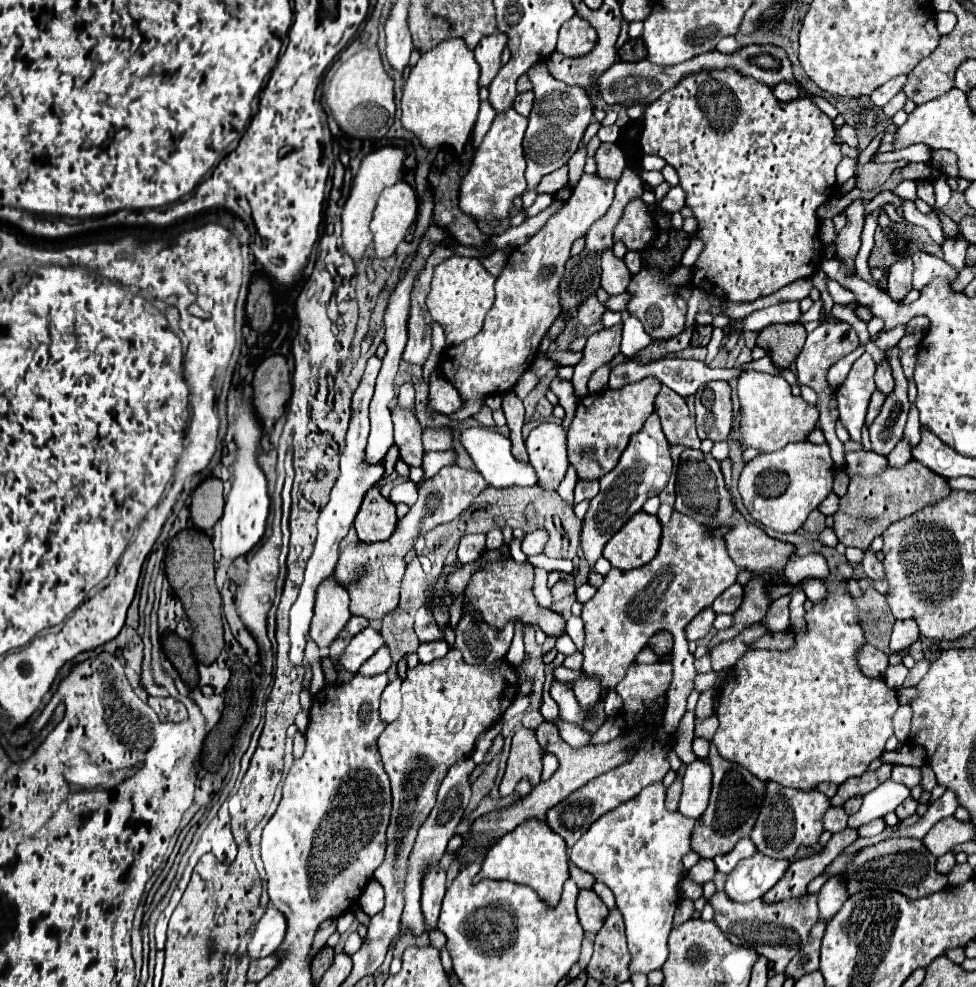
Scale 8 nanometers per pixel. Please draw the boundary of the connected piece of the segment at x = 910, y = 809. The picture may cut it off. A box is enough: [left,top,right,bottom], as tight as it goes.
[897,798,917,820]

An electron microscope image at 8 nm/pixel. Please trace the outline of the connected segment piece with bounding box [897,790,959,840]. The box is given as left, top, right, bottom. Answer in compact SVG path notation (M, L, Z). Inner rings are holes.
M947 790L939 800L935 800L935 802L929 804L927 814L925 814L915 826L903 826L903 824L901 824L897 836L911 836L911 838L919 838L919 840L921 840L923 834L929 832L929 828L931 828L935 822L939 822L941 818L947 818L947 816L953 816L955 810L957 810L957 806L959 806L959 802L957 802L955 792Z

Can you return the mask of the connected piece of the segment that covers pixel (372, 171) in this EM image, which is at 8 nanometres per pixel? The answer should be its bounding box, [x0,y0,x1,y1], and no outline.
[341,148,405,264]

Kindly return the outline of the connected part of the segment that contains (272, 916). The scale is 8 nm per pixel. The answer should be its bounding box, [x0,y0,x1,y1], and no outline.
[247,908,287,960]

